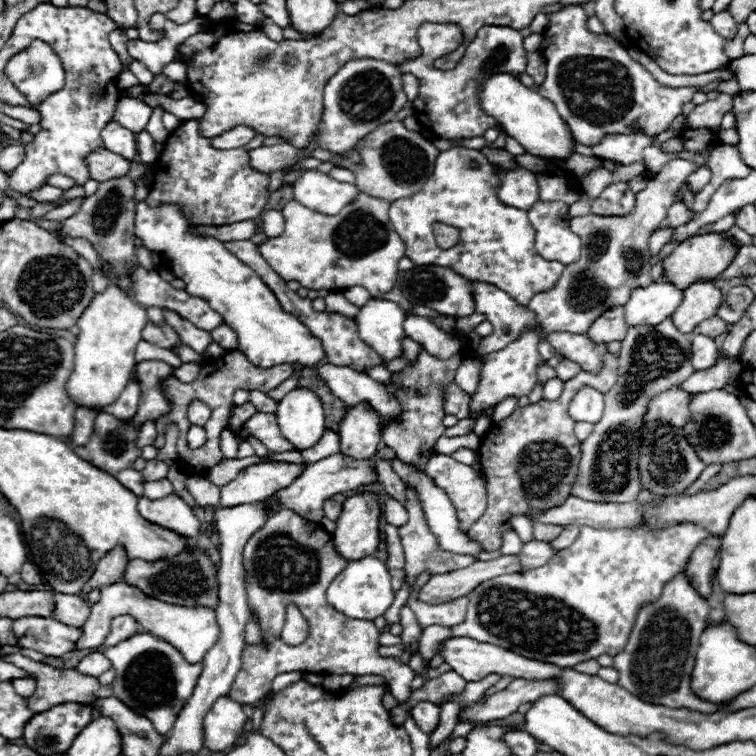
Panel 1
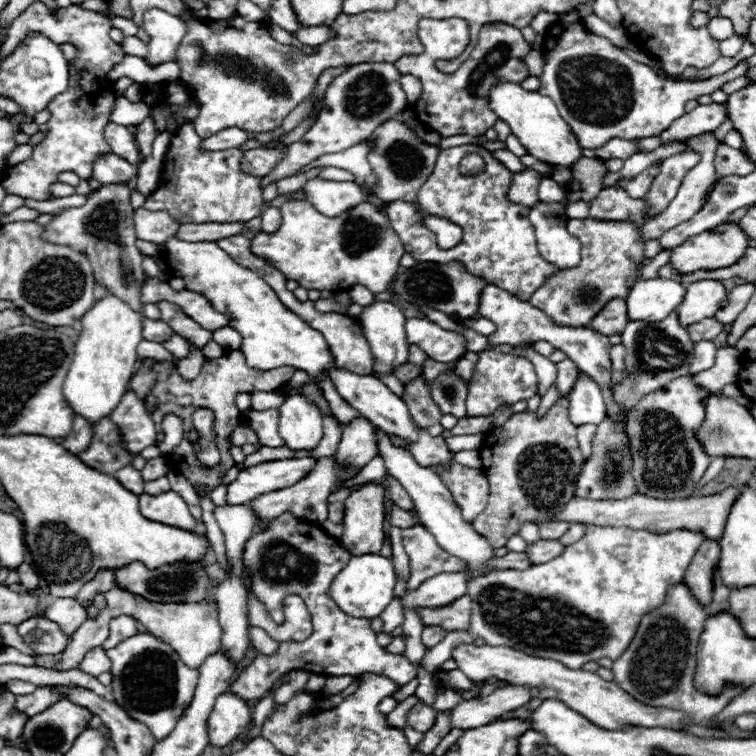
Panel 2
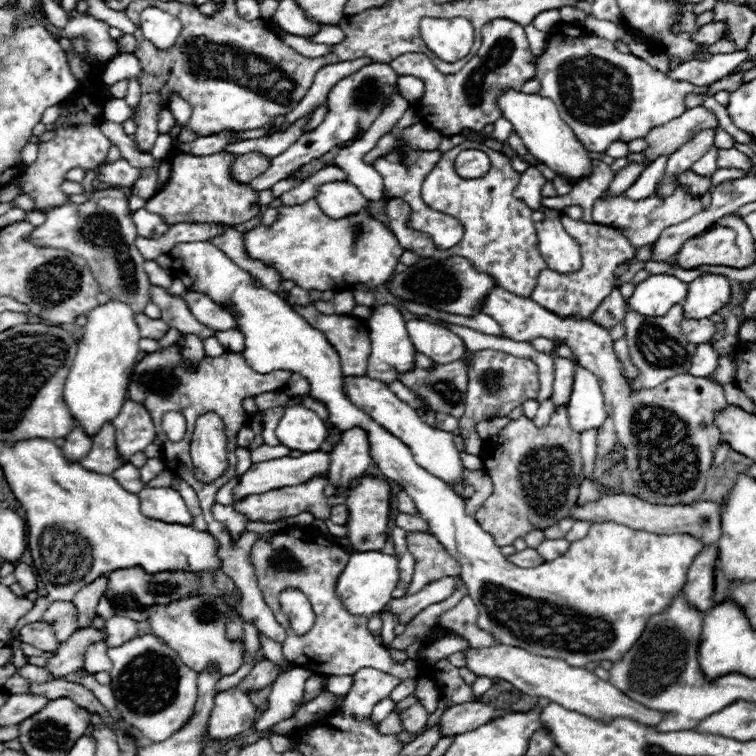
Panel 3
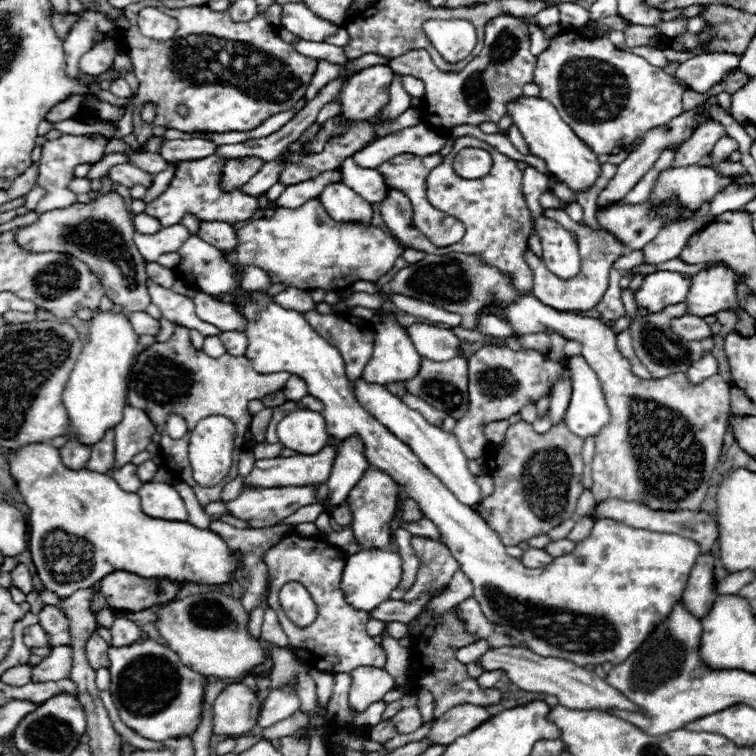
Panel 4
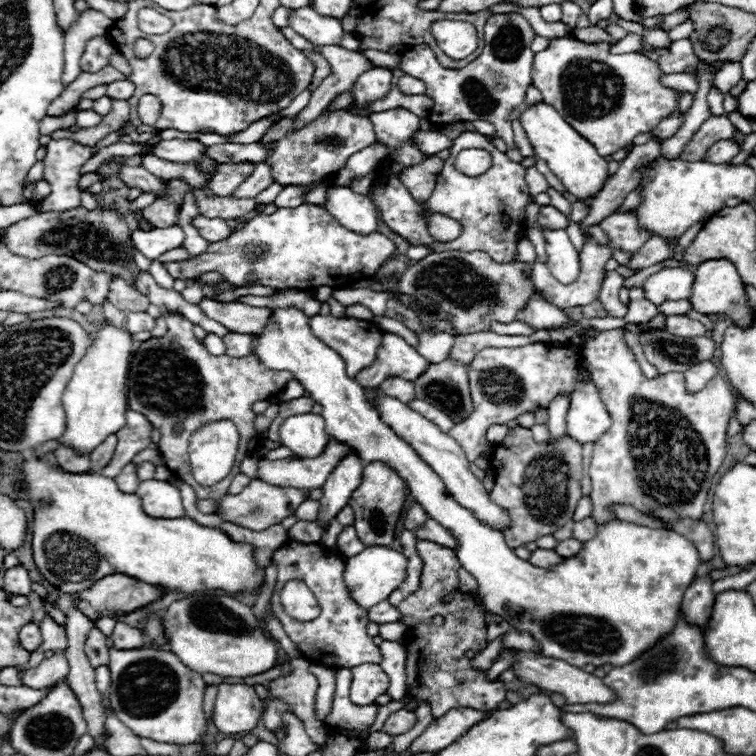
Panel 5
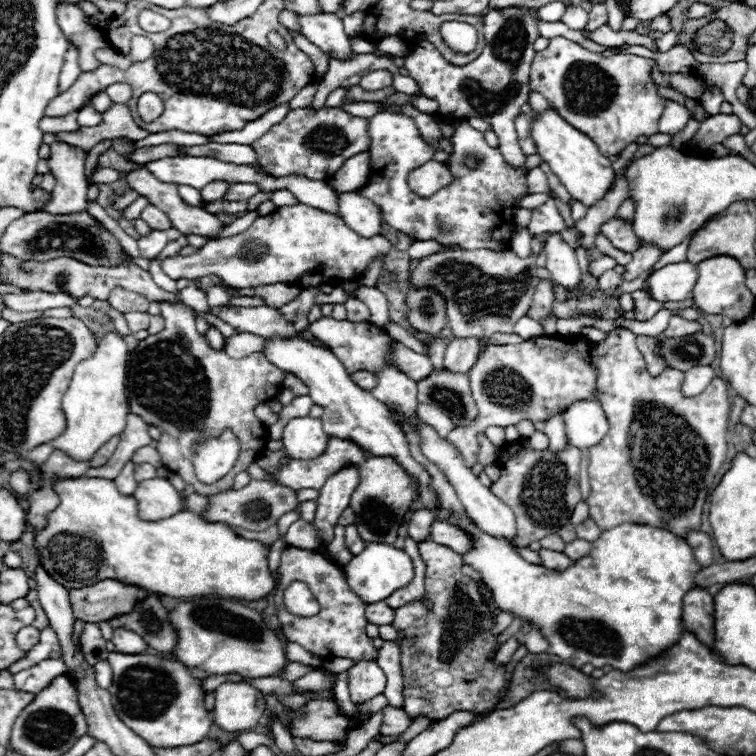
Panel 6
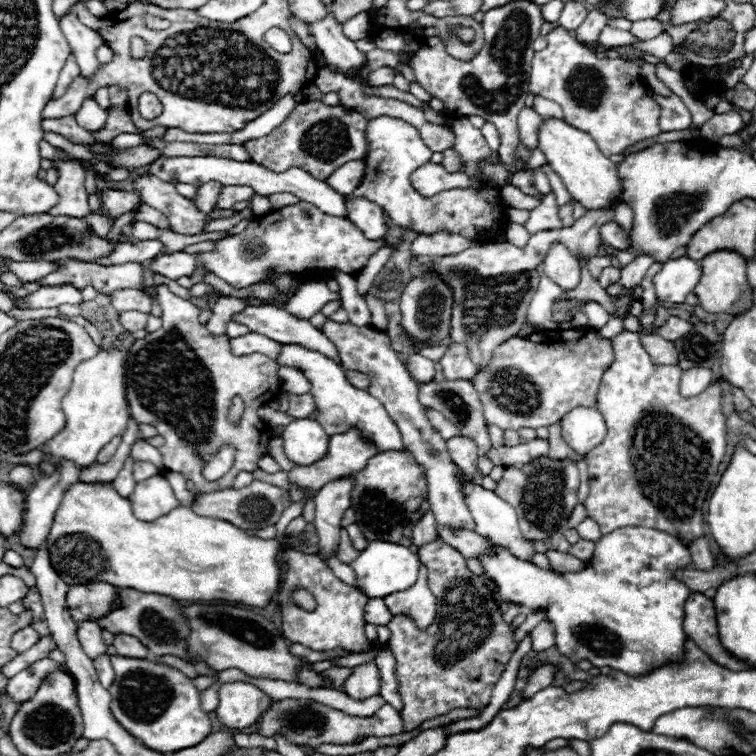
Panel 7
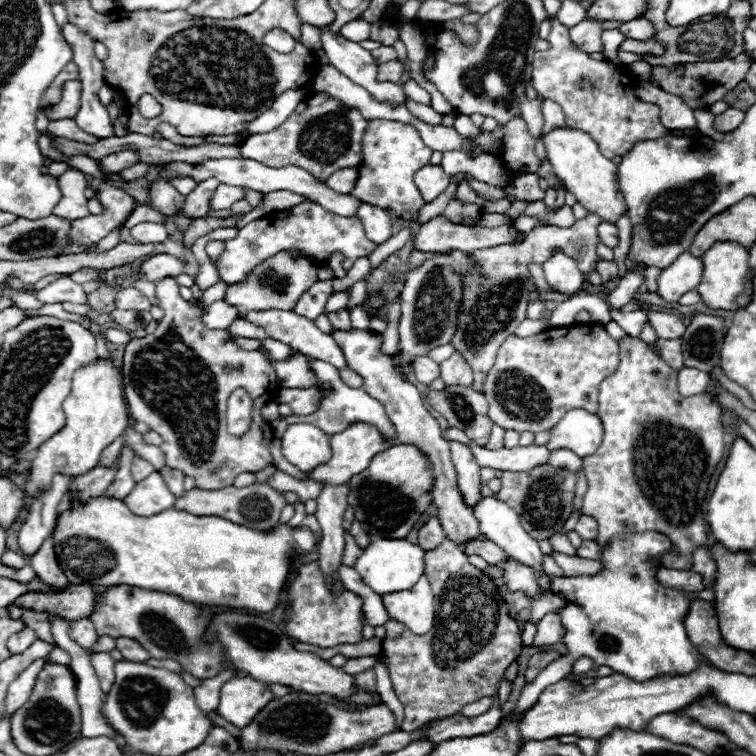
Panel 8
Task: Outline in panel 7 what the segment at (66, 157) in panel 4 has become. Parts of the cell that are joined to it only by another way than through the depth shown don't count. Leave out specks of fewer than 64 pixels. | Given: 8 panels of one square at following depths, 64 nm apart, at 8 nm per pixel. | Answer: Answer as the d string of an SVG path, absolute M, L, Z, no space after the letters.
M54 160L54 168L58 170L58 204L52 206L48 214L52 216L88 216L88 192L84 188L84 168L80 160Z

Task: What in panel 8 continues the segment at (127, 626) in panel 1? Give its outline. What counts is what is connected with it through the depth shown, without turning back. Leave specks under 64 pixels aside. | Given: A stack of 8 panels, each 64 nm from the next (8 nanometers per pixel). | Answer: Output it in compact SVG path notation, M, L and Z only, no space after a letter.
M116 638L116 648L122 652L122 656L126 660L134 660L134 662L146 662L150 658L148 650L144 650L136 640L132 638Z

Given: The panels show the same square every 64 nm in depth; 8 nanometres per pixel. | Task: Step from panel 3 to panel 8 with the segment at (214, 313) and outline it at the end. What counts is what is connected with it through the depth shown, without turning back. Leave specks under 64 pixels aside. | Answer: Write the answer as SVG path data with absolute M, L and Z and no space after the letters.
M252 310L252 314L248 314L246 320L256 322L256 326L264 326L264 330L270 338L276 338L276 340L292 346L294 350L302 350L302 354L322 358L324 362L330 362L336 368L346 368L344 354L336 346L332 336L324 334L322 330L318 330L318 326L312 320L308 320L304 316L298 316L296 312L290 312L290 310Z

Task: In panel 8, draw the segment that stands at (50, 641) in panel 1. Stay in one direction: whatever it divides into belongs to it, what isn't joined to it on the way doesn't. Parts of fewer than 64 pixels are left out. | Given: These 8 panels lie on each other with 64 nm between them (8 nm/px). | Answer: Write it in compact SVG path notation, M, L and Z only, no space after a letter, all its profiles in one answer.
M24 628L24 630L16 632L16 634L12 634L12 638L8 640L8 650L10 650L12 654L20 654L20 652L24 652L28 646L32 646L34 640L38 640L36 632L30 630L30 628Z

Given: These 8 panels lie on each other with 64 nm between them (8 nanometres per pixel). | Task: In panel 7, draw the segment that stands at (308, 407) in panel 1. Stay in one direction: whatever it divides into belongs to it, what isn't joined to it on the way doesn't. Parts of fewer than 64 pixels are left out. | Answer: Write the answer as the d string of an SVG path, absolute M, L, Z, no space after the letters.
M310 418L290 422L282 432L282 440L284 452L294 464L314 464L328 452L328 434L316 420Z

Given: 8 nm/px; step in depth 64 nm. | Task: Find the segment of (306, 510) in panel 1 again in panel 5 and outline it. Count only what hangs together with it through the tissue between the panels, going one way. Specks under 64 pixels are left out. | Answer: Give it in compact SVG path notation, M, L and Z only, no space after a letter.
M252 480L240 494L236 496L230 496L226 494L224 498L218 500L218 514L228 520L228 522L236 522L244 528L250 528L250 530L266 530L274 524L280 524L286 516L292 516L294 510L304 502L308 500L306 496L306 490L300 490L300 488L280 488L280 486L270 486L270 484L264 484L260 480Z

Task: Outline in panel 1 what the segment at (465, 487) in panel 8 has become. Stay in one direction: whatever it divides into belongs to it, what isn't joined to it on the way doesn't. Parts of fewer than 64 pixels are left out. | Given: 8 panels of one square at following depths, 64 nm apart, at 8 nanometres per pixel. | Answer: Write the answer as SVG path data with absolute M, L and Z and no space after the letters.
M526 330L520 338L510 342L504 350L492 352L482 358L482 372L480 372L480 386L478 392L470 400L470 410L486 410L502 402L506 396L528 396L538 382L538 330Z

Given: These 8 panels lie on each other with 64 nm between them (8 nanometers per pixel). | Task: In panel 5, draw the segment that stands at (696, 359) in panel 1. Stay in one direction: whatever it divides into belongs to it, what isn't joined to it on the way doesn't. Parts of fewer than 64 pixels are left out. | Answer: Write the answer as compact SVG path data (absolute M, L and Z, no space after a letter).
M708 360L708 362L698 362L696 366L692 366L690 370L684 372L688 392L698 392L698 390L702 390L702 388L708 384L708 380L712 380L716 374L718 374L718 368L716 368L716 364L714 364L712 360Z

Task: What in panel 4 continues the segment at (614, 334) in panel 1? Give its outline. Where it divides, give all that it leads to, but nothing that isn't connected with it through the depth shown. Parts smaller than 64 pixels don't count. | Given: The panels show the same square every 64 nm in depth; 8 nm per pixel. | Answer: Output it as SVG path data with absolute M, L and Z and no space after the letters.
M612 270L610 272L610 284L608 284L608 290L606 294L602 296L600 304L596 306L596 310L600 312L600 320L608 322L608 320L618 320L624 316L624 306L622 306L622 300L620 300L620 270Z

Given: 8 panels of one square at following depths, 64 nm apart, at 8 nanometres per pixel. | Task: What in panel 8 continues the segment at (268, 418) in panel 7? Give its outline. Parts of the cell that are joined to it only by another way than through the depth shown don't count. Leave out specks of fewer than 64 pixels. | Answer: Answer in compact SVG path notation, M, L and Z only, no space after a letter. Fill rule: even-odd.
M308 358L310 362L310 370L316 374L316 386L320 387L323 392L323 399L321 401L320 407L314 414L310 416L280 416L280 420L286 420L288 424L306 422L314 424L315 426L320 426L326 434L334 434L334 432L342 432L346 430L350 424L356 424L356 422L364 422L364 424L370 424L370 426L376 426L386 438L392 438L394 444L398 444L398 436L396 436L396 430L392 426L392 422L388 420L386 412L384 412L384 406L368 396L364 390L356 390L356 388L350 388L342 382L340 378L340 372L338 368L334 368L332 364L328 362L322 362L322 360L316 360L316 358ZM336 408L336 410L334 410ZM330 412L330 414L328 414Z

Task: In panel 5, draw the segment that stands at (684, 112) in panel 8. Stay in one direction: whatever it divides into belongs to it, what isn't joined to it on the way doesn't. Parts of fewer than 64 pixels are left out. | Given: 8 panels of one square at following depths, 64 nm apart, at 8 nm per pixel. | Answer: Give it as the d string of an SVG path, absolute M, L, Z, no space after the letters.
M674 112L670 118L662 120L662 124L652 134L660 136L660 138L670 138L670 136L674 136L678 132L682 122L684 122L684 114L682 112Z

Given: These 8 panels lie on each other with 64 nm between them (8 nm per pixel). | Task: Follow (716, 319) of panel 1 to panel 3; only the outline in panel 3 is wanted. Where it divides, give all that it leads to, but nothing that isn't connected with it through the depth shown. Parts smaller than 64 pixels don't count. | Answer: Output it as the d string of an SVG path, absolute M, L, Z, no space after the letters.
M704 318L704 320L682 320L682 332L686 334L688 342L700 344L700 342L710 342L714 334L718 332L716 322Z

